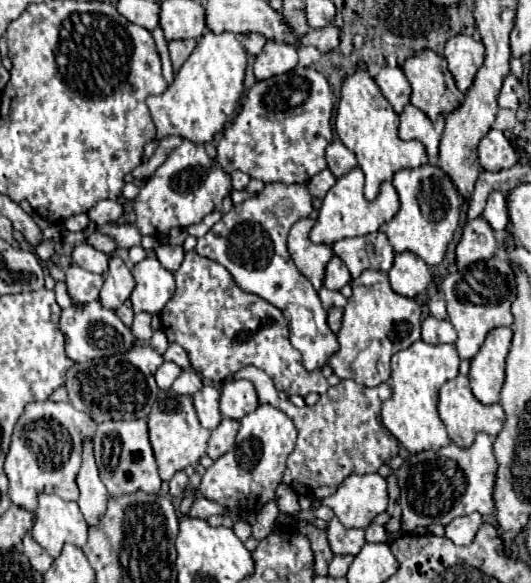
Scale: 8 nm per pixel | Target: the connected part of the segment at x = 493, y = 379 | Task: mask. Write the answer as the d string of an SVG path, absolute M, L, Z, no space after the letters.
M495 327L487 333L479 353L471 359L469 383L473 395L485 403L497 403L505 381L505 357L513 339L511 327Z

